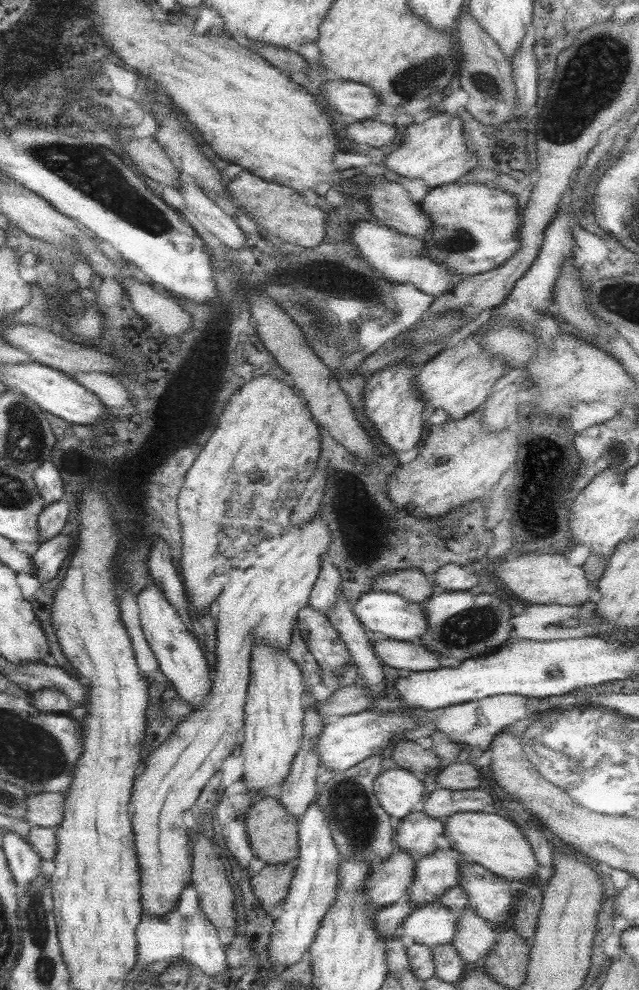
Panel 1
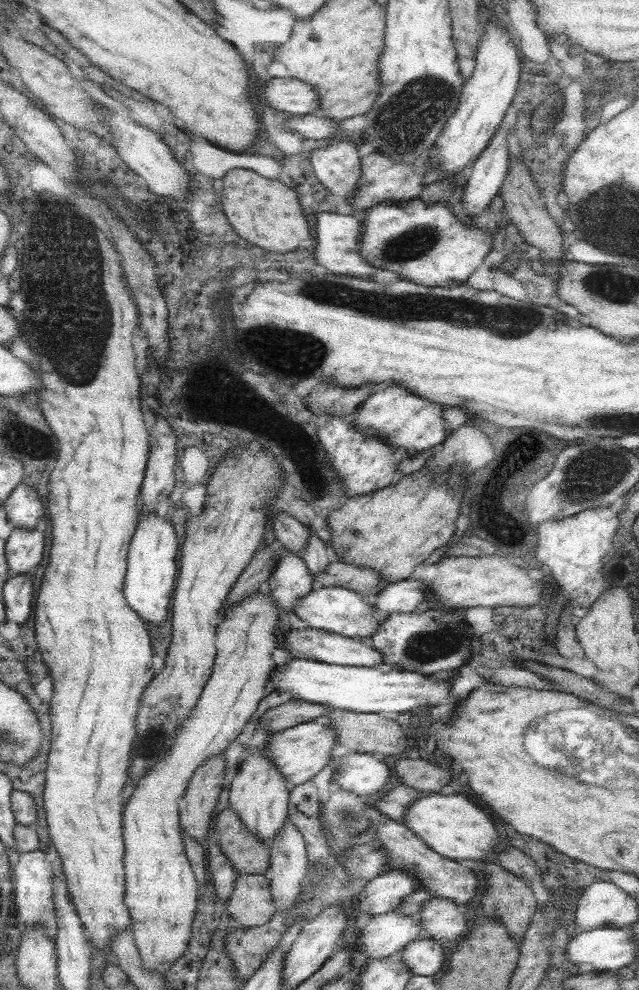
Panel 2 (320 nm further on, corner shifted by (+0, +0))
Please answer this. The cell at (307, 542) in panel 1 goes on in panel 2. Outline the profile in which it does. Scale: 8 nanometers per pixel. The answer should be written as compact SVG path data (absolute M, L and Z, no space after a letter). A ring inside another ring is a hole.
M274 540L263 549L255 551L225 595L224 604L219 607L219 620L215 625L216 655L211 674L205 681L195 706L179 727L171 748L167 749L164 757L154 764L153 768L145 770L145 776L138 780L122 809L124 904L131 916L128 928L138 950L141 969L145 972L164 974L182 955L190 937L191 922L196 914L199 888L195 884L189 861L183 851L182 830L178 823L178 804L187 781L205 758L223 752L247 724L249 716L257 710L257 702L267 695L268 678L273 668L276 668L271 660L270 651L277 645L275 625L279 617L279 608L270 599L264 585L272 569L273 555L277 549L281 548Z

